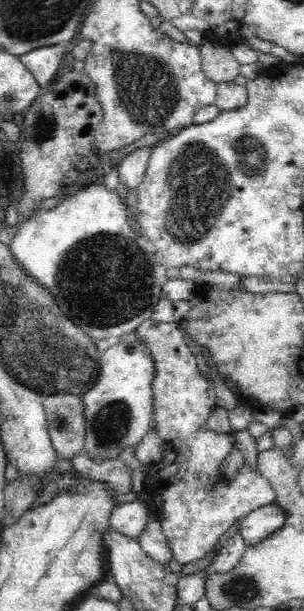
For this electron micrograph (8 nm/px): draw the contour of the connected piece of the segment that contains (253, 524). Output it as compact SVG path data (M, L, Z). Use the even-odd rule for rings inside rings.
M276 502L249 512L240 523L240 533L247 546L253 546L286 524L287 512Z

